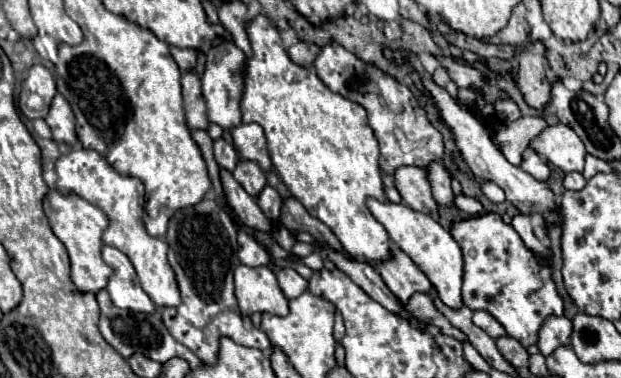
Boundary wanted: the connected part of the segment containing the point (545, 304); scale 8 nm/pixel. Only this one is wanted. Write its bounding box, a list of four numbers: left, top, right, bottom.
[451,212,565,348]

